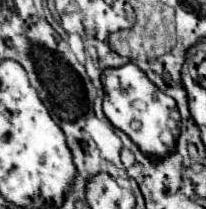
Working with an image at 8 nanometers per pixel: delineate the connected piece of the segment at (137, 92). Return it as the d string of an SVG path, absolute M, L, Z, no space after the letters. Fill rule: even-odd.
M124 64L118 70L108 70L102 76L104 84L104 114L106 118L126 132L150 156L162 158L176 146L180 136L180 114L176 102L160 92L136 64Z

